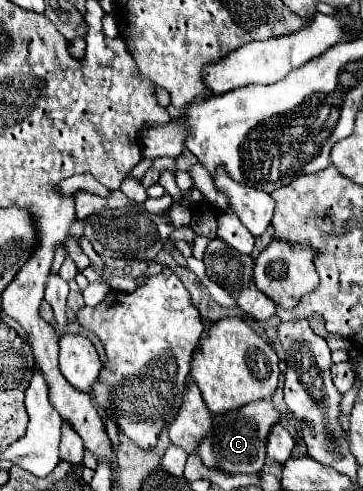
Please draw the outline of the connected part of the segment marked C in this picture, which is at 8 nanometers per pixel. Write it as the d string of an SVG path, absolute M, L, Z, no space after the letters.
M263 398L263 402L251 402L247 406L241 406L239 410L231 410L231 414L215 414L213 430L203 438L203 442L199 442L197 456L201 458L203 466L217 468L225 474L261 472L267 456L267 434L279 420L281 414L269 398Z

